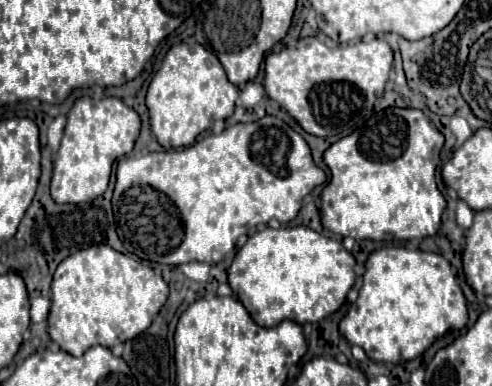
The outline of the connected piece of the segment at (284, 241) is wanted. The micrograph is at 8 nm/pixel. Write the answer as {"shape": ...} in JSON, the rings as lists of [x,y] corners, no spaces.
{"shape":[[[265,227],[249,237],[243,249],[237,251],[231,267],[229,267],[229,285],[243,307],[251,313],[253,321],[263,327],[277,327],[281,321],[291,319],[299,325],[303,323],[319,323],[325,317],[339,311],[345,303],[349,289],[355,285],[355,257],[343,247],[341,241],[329,239],[309,227],[281,227],[271,229]]]}

